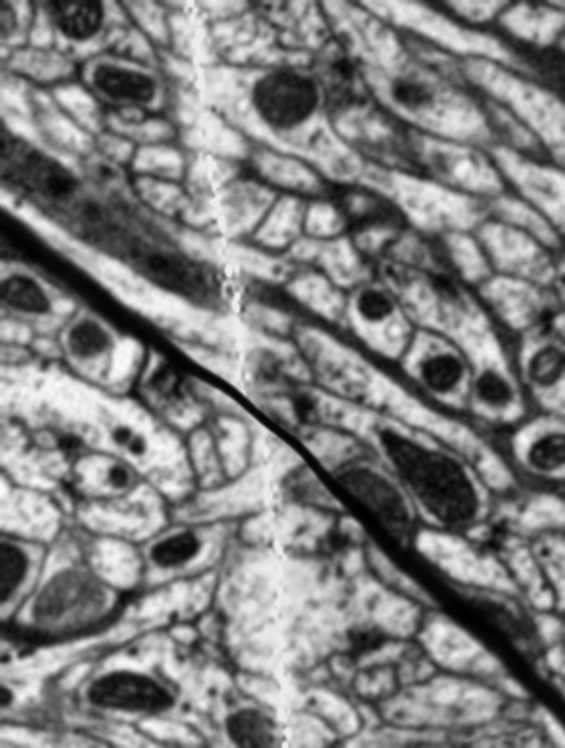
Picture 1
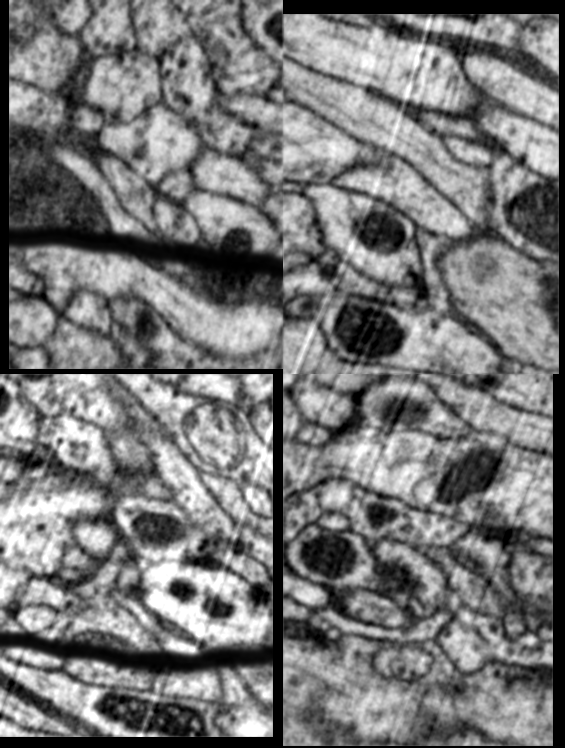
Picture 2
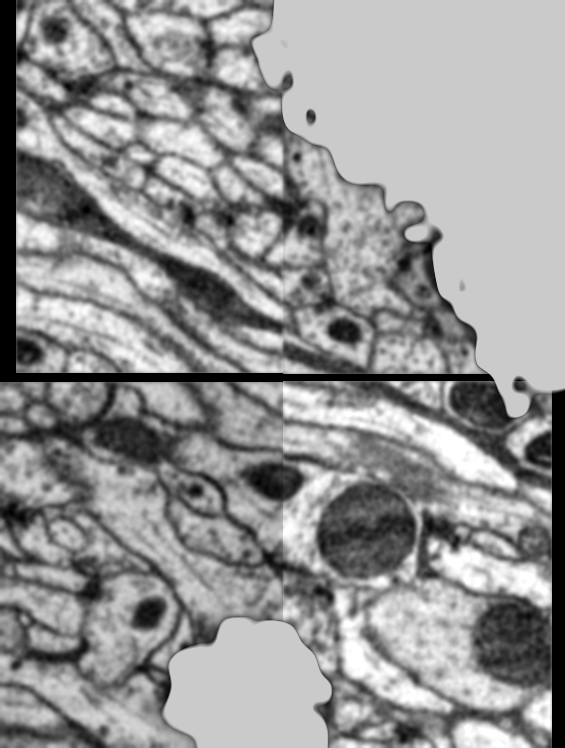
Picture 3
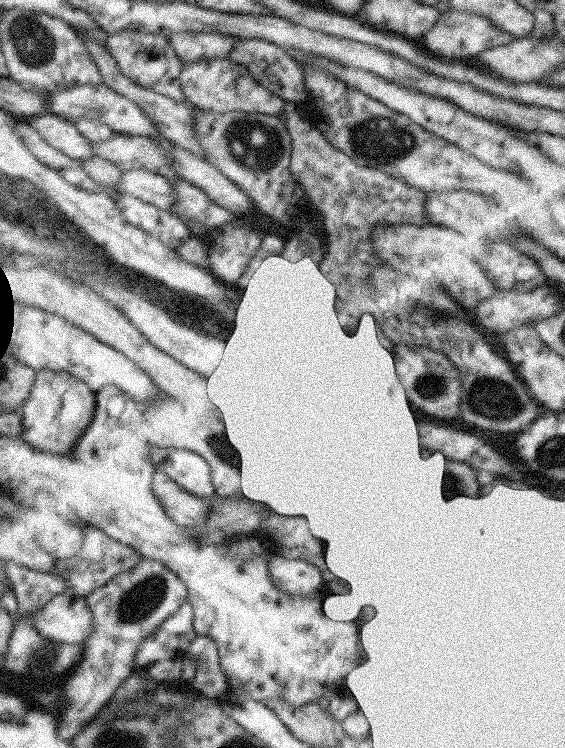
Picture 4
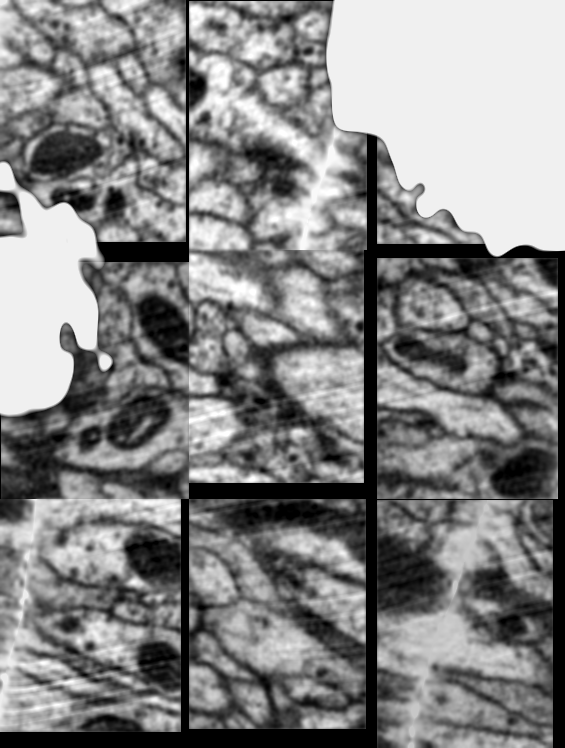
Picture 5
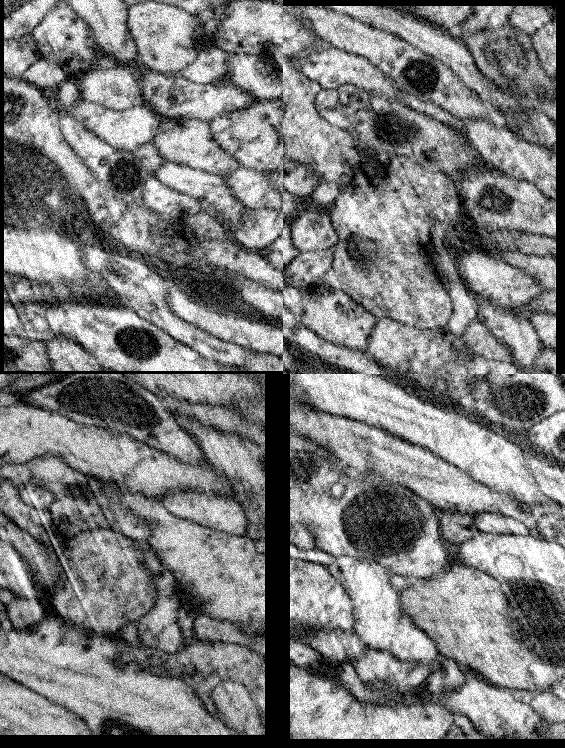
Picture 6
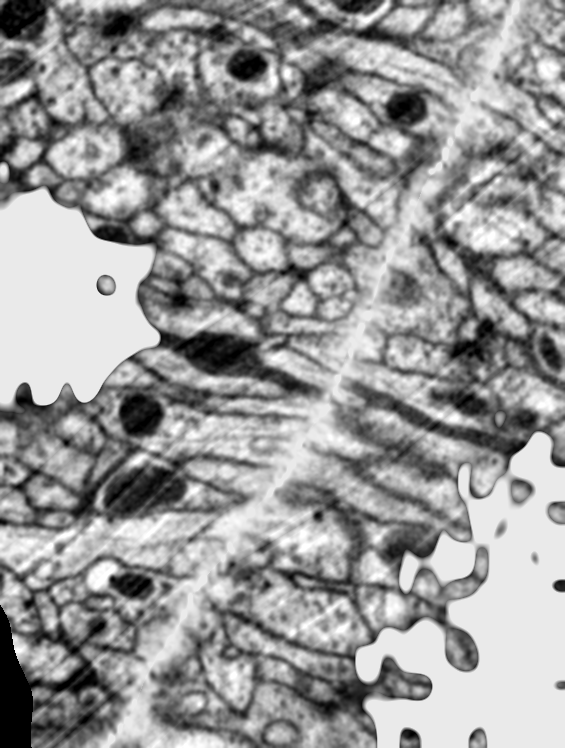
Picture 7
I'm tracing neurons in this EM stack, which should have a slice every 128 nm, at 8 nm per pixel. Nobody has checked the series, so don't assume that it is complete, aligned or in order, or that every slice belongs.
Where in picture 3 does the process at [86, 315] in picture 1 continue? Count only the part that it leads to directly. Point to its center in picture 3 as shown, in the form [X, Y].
[77, 393]

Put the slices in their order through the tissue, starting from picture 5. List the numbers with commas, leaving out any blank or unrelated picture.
5, 2, 7, 6, 3, 4, 1

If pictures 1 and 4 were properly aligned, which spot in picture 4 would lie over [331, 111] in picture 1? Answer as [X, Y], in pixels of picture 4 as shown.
[297, 161]

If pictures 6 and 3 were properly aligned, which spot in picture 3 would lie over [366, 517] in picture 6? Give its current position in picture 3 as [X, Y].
[354, 523]

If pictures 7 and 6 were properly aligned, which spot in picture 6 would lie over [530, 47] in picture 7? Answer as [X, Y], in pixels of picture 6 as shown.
[540, 67]

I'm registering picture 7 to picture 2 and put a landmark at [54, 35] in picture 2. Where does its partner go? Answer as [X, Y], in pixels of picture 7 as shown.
[11, 104]

